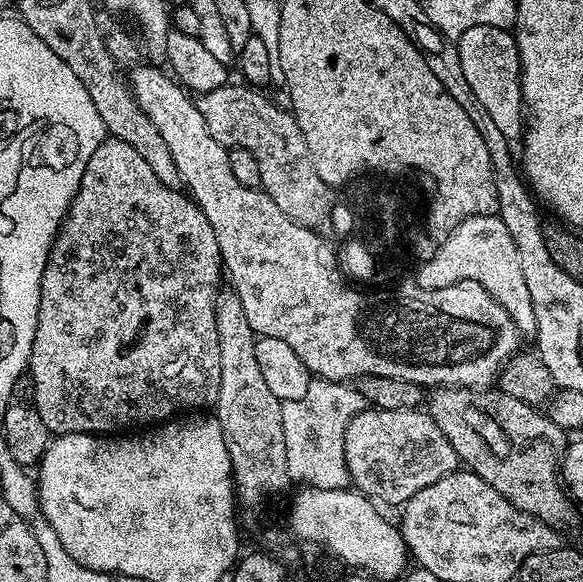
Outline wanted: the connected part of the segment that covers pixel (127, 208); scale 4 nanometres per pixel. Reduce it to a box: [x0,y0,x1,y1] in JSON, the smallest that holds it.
[27,137,223,436]

